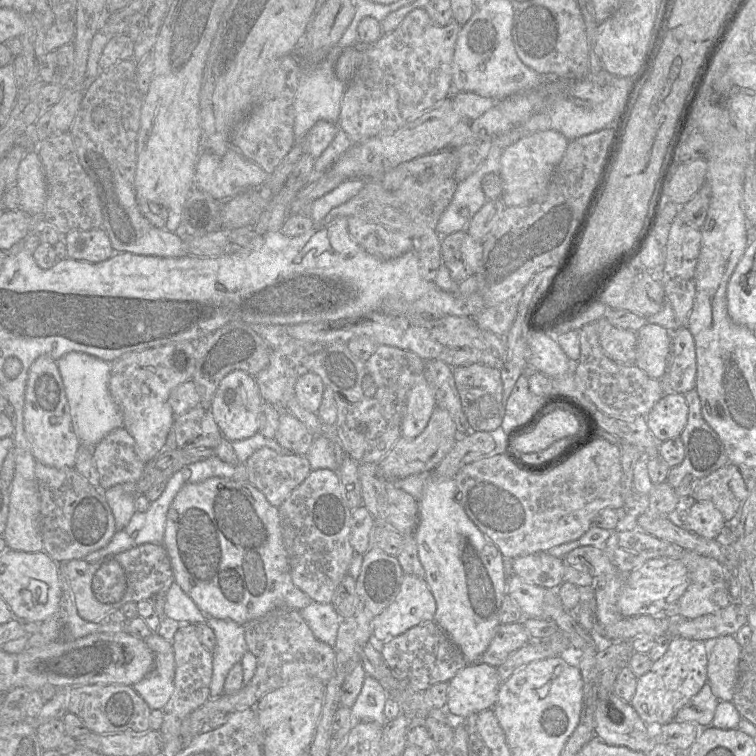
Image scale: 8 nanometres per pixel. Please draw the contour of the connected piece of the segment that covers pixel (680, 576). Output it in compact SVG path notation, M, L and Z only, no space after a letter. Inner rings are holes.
M654 558L623 575L622 591L618 599L618 610L622 617L641 615L659 616L671 603L678 602L689 585L687 567L678 559Z

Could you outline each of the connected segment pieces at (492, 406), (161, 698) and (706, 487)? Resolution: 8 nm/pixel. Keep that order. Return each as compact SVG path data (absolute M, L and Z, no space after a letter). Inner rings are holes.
M471 364L453 368L453 376L471 431L492 432L501 427L505 404L500 370L481 364Z
M153 632L146 645L154 655L154 667L132 688L152 710L161 710L169 701L174 690L175 660L172 642Z
M725 465L699 479L690 494L696 501L712 502L723 514L726 523L734 518L742 503L731 491L729 481L730 471L728 465Z

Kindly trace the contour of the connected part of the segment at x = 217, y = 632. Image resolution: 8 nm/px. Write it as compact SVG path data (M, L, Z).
M207 617L216 638L213 650L213 674L210 686L210 698L217 698L223 694L225 679L237 663L241 662L248 651L244 635L244 626L232 620Z

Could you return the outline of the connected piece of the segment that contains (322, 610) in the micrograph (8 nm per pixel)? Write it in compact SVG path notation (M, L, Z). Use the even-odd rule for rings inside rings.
M313 601L309 606L302 609L300 613L319 641L331 647L335 646L342 619L332 603L324 604Z

